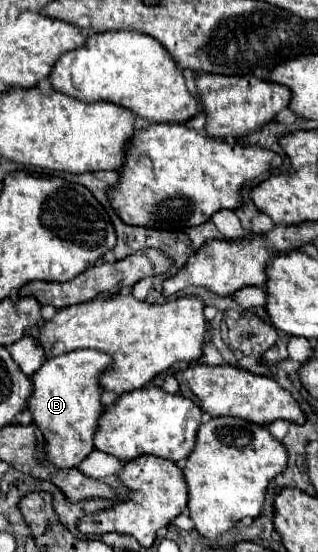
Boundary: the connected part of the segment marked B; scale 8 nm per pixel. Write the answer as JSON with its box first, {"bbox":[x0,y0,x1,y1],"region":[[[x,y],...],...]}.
{"bbox":[28,349,112,467],"region":[[[76,349],[58,357],[48,359],[34,375],[34,397],[30,397],[28,411],[34,415],[34,423],[42,429],[44,439],[46,439],[46,451],[48,457],[54,461],[58,467],[78,467],[92,451],[94,451],[94,435],[98,431],[98,419],[104,413],[102,405],[102,385],[100,385],[100,375],[104,375],[106,369],[112,367],[112,359],[108,353],[96,351],[96,349]]]}

